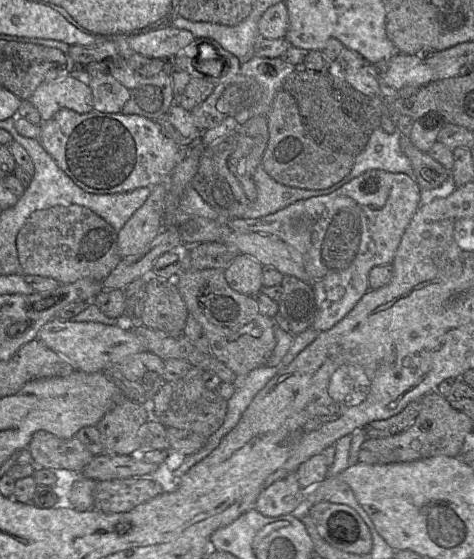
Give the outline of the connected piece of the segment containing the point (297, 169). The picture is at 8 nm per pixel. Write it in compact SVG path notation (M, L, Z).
M283 89L276 94L268 114L268 133L262 166L283 185L306 190L326 189L341 181L353 167L355 156L320 146L314 141L301 121L296 100Z

